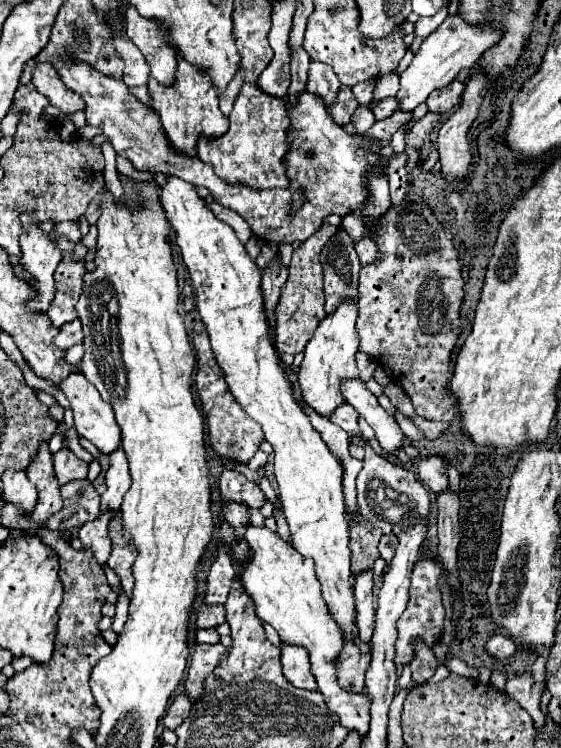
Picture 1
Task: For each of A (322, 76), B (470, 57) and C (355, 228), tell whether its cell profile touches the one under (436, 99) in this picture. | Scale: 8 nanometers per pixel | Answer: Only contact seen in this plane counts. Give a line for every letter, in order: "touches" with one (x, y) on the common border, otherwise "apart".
A: apart
B: touches (440, 89)
C: apart

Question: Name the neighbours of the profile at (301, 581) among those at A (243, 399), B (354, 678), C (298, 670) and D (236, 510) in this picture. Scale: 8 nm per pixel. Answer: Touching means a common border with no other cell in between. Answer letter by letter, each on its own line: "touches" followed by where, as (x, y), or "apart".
A: touches (320, 589)
B: touches (336, 677)
C: touches (308, 658)
D: touches (244, 529)

